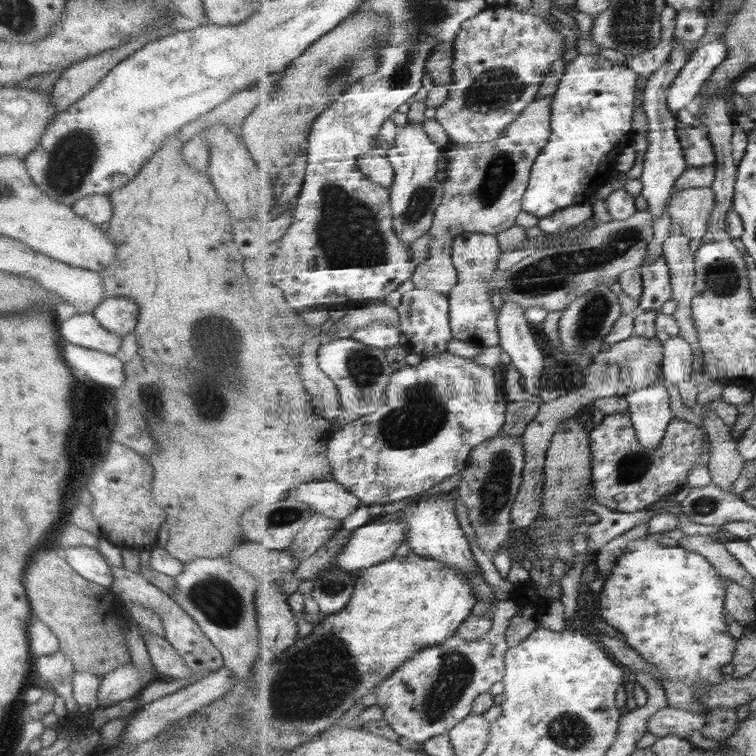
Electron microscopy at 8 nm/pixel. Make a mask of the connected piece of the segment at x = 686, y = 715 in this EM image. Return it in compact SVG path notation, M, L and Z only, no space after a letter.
M667 706L657 714L653 714L649 721L649 732L658 739L670 735L686 739L697 731L701 732L705 726L707 726L706 716Z

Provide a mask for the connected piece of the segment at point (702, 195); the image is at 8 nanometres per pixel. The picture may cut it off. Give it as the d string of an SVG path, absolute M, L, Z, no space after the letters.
M689 188L677 191L668 200L666 214L671 215L676 226L689 239L703 239L716 207L714 188Z

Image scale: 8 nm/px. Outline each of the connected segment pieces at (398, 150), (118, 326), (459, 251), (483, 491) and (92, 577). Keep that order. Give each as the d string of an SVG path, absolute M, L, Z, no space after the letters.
M407 123L399 129L395 147L385 154L395 170L395 182L391 188L395 234L407 247L430 232L445 191L444 186L437 180L437 172L439 172L437 162L439 156L443 155L444 149L429 140L422 126L417 123Z
M122 296L105 298L92 310L92 315L99 326L109 330L115 336L124 337L134 330L138 315L136 304Z
M465 232L453 241L452 259L458 270L458 283L448 294L450 297L450 325L453 337L461 342L489 348L500 344L498 314L491 300L488 280L498 272L503 256L499 240L495 235Z
M501 432L490 441L475 447L471 451L466 468L461 472L462 480L457 486L456 494L459 494L465 503L470 527L476 535L477 547L481 548L482 552L491 559L494 557L489 554L496 550L501 552L501 544L509 538L509 532L511 532L511 511L515 501L518 499L518 494L522 487L521 482L524 481L525 451L522 436L511 436Z
M70 546L65 548L67 564L84 580L111 589L113 575L96 548Z

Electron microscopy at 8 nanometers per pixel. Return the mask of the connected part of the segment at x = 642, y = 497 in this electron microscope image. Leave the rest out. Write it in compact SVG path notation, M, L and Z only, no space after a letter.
M630 411L605 416L589 433L592 484L598 501L615 514L644 511L647 506L675 495L688 484L693 464L709 464L711 460L710 436L705 424L699 427L677 417L671 419L656 449L646 449L641 444Z

